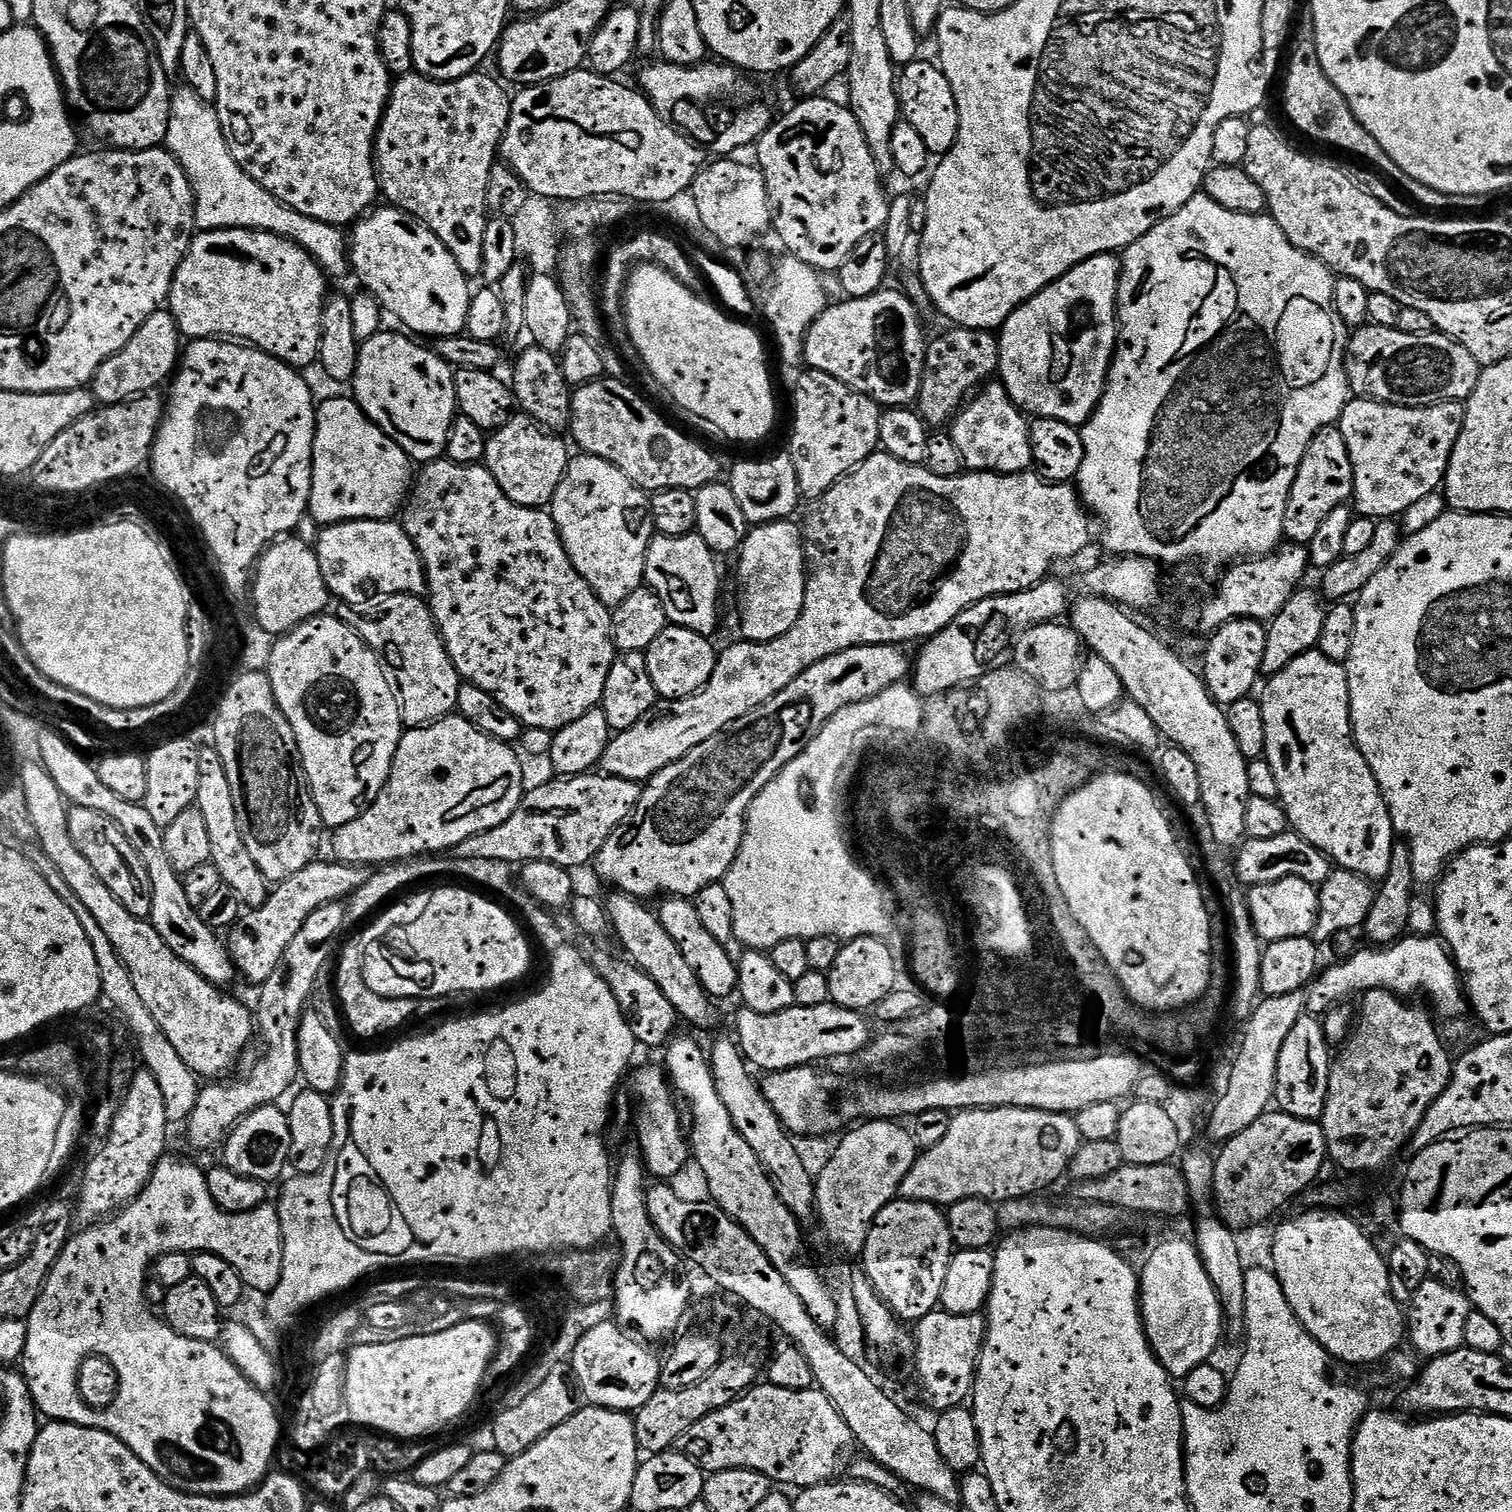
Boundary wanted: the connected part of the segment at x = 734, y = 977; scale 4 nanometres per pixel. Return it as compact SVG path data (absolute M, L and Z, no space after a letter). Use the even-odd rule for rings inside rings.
M668 898L661 908L658 908L658 915L666 934L674 938L674 946L682 950L682 958L686 958L690 970L698 974L698 982L708 991L709 996L719 998L719 996L728 996L737 991L740 983L740 970L737 961L732 960L728 953L729 949L718 942L718 938L713 938L702 926L702 921L698 919L698 910L695 903L688 898Z

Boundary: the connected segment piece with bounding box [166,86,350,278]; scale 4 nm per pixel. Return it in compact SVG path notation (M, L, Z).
M177 87L172 97L172 113L168 123L166 147L180 163L192 184L196 196L196 226L200 230L213 228L254 228L258 232L273 232L302 246L320 263L329 277L349 275L350 244L339 227L298 214L281 200L271 196L263 186L254 182L234 162L216 117L215 107L202 99L194 89Z

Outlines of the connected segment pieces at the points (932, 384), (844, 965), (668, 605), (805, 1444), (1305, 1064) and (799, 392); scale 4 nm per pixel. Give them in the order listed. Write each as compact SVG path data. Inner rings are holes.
M959 326L949 329L929 343L928 352L924 355L924 377L914 408L929 426L944 426L955 420L956 413L977 389L997 375L1000 367L1000 338L995 331Z
M863 936L849 940L841 947L834 966L827 972L831 1003L864 1014L875 1009L891 992L897 991L896 956L884 944L887 943L881 937Z
M659 534L653 535L651 544L648 545L648 553L646 554L646 566L644 567L644 578L647 587L653 592L662 602L662 606L666 610L669 621L675 627L689 628L694 630L698 634L712 638L715 637L716 623L720 620L720 572L716 569L717 557L714 555L712 549L706 546L706 542L699 534L693 534L690 536L661 536Z
M760 1382L730 1402L730 1406L714 1410L702 1422L694 1422L676 1440L674 1448L708 1474L749 1468L766 1474L777 1485L793 1484L796 1490L803 1490L831 1481L840 1455L853 1444L850 1426L846 1426L842 1414L838 1414L824 1392L815 1387L782 1390Z
M1301 1016L1294 1030L1290 1030L1290 1038L1286 1038L1282 1054L1278 1054L1274 1104L1279 1111L1303 1120L1319 1121L1323 1117L1333 1062L1333 1057L1328 1056L1328 1051L1330 1045L1324 1037L1323 1023L1315 1016Z
M804 370L800 376L800 381L796 384L796 417L792 420L792 449L790 455L794 462L794 470L798 478L798 486L800 487L801 497L815 498L826 494L826 490L830 490L832 486L841 480L846 473L852 472L858 465L862 463L867 456L872 455L877 451L880 442L880 417L882 415L881 405L874 403L871 396L864 396L860 392L855 392L853 388L848 388L842 382L838 382L838 378L834 378L825 372L814 372L811 370Z

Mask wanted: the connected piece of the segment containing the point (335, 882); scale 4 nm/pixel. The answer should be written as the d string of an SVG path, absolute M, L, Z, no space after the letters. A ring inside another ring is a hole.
M317 858L298 874L279 881L269 891L268 900L261 908L245 911L238 923L227 933L226 947L237 973L240 972L253 986L265 984L281 971L290 942L298 938L298 930L306 926L306 918L323 904L343 901L364 886L373 869L359 864L341 864L335 859Z

